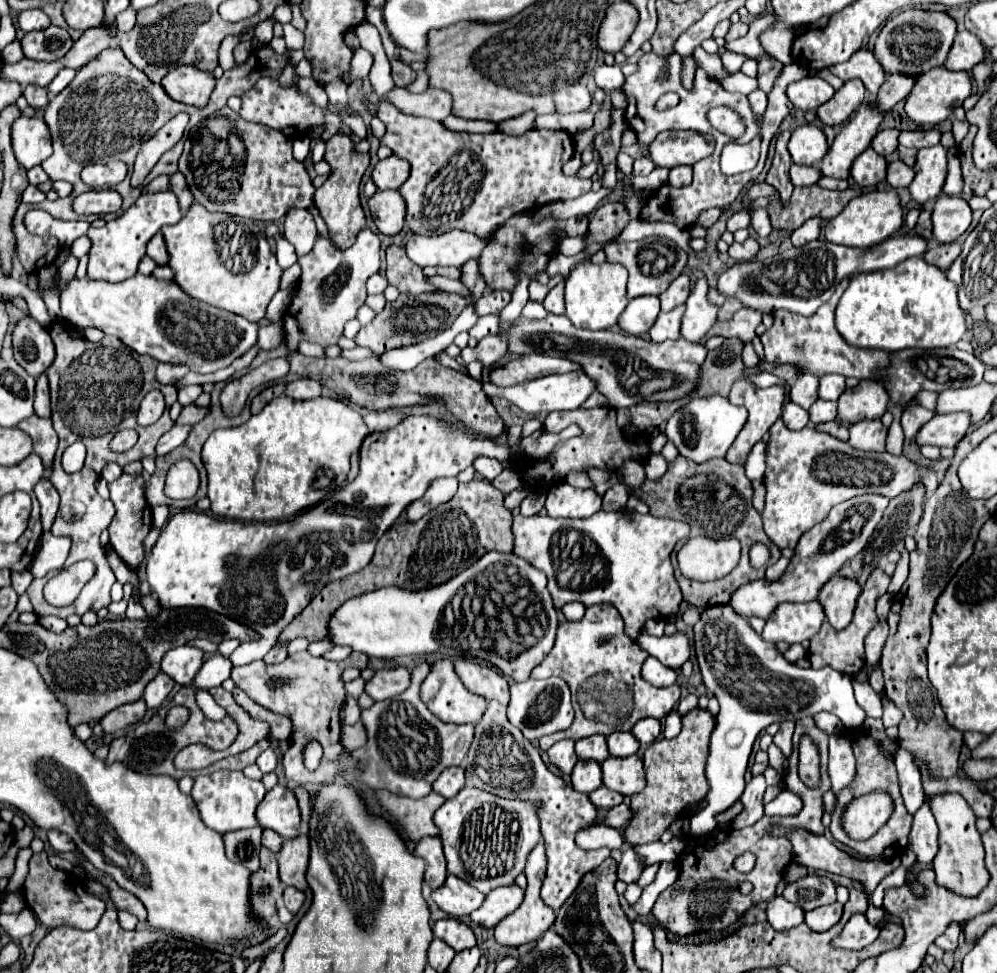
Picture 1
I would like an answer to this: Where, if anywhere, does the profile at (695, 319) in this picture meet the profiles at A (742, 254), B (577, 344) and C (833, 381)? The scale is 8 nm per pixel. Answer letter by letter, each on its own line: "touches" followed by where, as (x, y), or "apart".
A: apart
B: touches (690, 341)
C: apart

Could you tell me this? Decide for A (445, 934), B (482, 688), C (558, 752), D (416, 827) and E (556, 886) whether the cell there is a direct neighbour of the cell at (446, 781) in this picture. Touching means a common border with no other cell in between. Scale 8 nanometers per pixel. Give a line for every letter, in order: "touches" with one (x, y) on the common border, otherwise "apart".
A: apart
B: apart
C: apart
D: touches (439, 793)
E: touches (465, 774)

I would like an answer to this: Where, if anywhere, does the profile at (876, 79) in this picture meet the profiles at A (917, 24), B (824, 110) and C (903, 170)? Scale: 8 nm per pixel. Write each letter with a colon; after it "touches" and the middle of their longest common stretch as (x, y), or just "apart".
A: touches (879, 63)
B: touches (860, 81)
C: apart

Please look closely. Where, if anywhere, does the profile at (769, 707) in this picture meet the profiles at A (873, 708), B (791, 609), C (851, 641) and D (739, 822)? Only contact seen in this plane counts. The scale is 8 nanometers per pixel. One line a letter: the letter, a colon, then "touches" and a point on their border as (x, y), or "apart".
A: touches (856, 699)
B: touches (767, 639)
C: touches (833, 668)
D: touches (742, 792)

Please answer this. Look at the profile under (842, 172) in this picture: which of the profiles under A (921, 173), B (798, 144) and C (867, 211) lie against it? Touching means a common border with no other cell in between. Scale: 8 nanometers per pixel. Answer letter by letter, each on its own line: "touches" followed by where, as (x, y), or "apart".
A: apart
B: touches (824, 154)
C: apart

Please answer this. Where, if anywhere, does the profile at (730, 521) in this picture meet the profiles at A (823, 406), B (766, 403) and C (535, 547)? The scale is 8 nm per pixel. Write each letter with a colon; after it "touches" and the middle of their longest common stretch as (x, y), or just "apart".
A: apart
B: touches (732, 462)
C: touches (673, 518)

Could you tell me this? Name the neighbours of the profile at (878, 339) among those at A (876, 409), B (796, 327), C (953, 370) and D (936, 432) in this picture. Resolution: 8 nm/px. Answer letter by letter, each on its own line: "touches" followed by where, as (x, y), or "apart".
A: apart
B: touches (842, 336)
C: touches (922, 348)
D: apart

